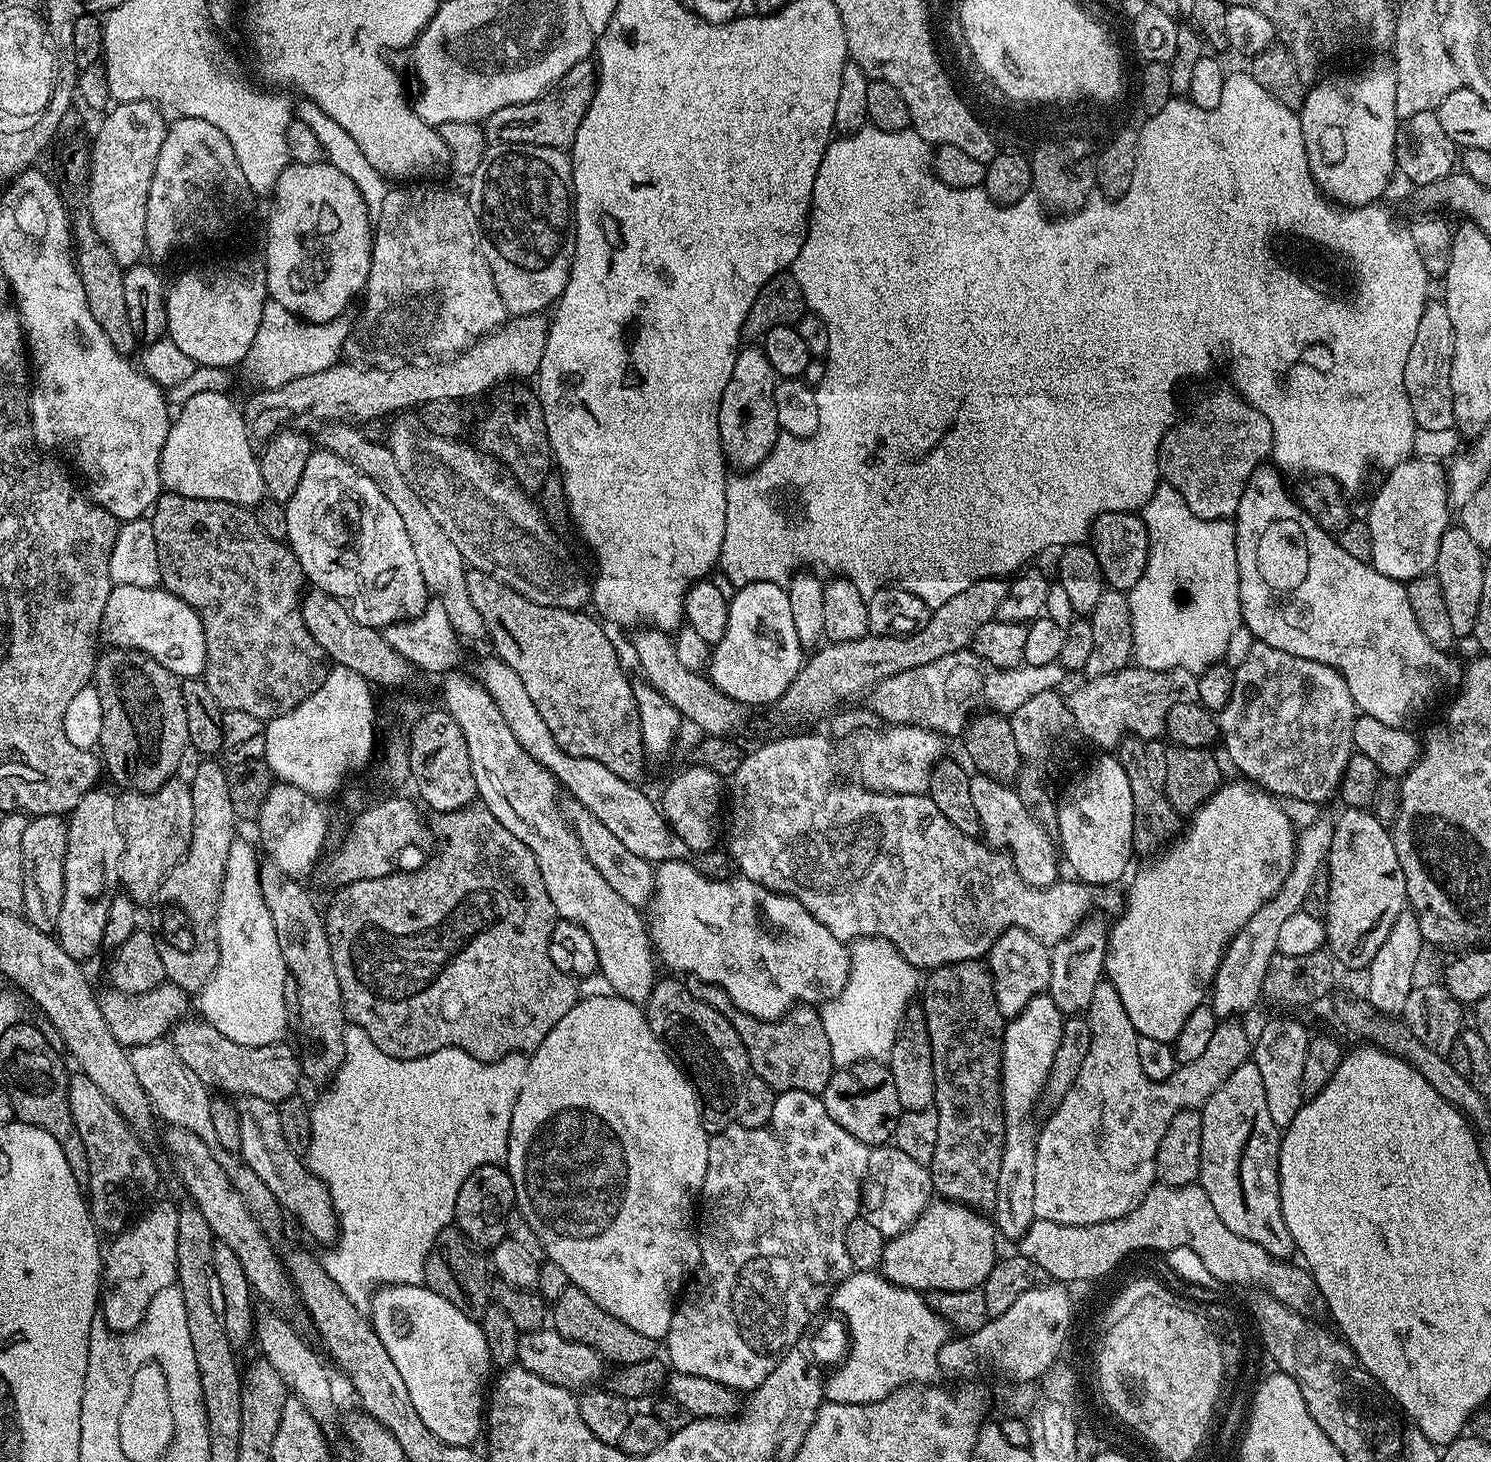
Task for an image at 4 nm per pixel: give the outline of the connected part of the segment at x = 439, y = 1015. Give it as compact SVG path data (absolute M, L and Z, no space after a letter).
M473 802L453 812L439 813L435 819L436 821L431 821L430 828L434 833L435 839L437 841L441 840L440 853L429 864L422 865L417 872L397 870L382 878L366 878L362 882L345 884L336 892L337 896L333 898L332 905L323 913L326 938L329 939L330 954L333 955L334 969L341 987L341 996L344 999L344 1015L351 1023L357 1024L362 1030L366 1030L366 1034L372 1039L374 1046L378 1046L378 1050L382 1050L387 1056L393 1056L399 1060L417 1060L423 1056L434 1054L443 1048L461 1048L466 1054L470 1054L487 1064L501 1060L504 1056L509 1056L515 1052L531 1054L535 1052L536 1047L546 1038L546 1034L550 1034L550 1030L554 1030L554 1026L558 1026L558 1022L562 1022L562 1018L566 1018L566 1014L570 1014L570 1010L578 999L577 977L558 970L558 966L554 966L554 962L550 958L550 950L548 949L550 946L550 934L558 917L554 910L554 902L550 902L550 894L546 894L546 882L542 882L542 870L538 870L538 862L534 858L534 854L530 854L528 847L522 842L518 842L518 838L514 838L514 834L510 834L510 830L506 830L506 826L502 826L502 822L498 822L498 818L494 818L494 814L490 814L490 810L479 802Z

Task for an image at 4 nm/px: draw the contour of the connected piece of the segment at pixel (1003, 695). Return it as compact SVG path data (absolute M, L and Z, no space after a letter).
M965 650L938 658L938 662L894 674L872 689L866 704L885 725L909 724L938 732L945 738L959 737L974 714L985 710L1011 714L1036 694L1057 691L1064 679L1066 673L1059 662L1046 666L1023 663L1019 668L993 668L975 652Z

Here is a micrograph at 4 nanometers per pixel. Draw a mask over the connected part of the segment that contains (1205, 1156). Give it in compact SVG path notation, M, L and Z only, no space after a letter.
M1245 1062L1237 1066L1234 1074L1230 1074L1230 1078L1222 1082L1218 1091L1211 1093L1205 1099L1204 1107L1200 1112L1200 1121L1202 1122L1202 1166L1198 1183L1210 1198L1214 1210L1218 1210L1218 1218L1222 1218L1222 1222L1226 1222L1228 1229L1238 1234L1238 1238L1246 1238L1262 1246L1262 1250L1266 1250L1266 1254L1270 1254L1277 1262L1287 1261L1288 1255L1296 1252L1296 1243L1290 1230L1286 1230L1286 1218L1282 1218L1282 1202L1280 1201L1280 1137L1282 1132L1277 1128L1274 1118L1270 1118L1270 1110L1266 1110L1266 1089L1262 1087L1262 1074L1258 1074L1258 1066L1254 1062Z

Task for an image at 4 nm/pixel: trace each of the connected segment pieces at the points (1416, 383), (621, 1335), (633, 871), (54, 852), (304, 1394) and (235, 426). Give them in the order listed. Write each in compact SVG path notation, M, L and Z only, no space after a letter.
M1436 298L1422 310L1418 331L1414 333L1414 346L1410 346L1410 358L1406 358L1404 385L1414 410L1414 422L1422 430L1450 430L1454 427L1454 398L1450 390L1450 366L1454 362L1454 326L1450 322L1450 310L1443 299Z
M571 1286L562 1290L562 1294L551 1305L550 1324L558 1334L562 1334L562 1338L590 1346L605 1361L612 1363L613 1360L613 1365L616 1366L646 1362L657 1355L657 1341L646 1338L646 1334L638 1334L638 1330L630 1330L626 1322L606 1314L606 1310L602 1310L602 1306L598 1306L598 1302L590 1298L590 1294Z
M565 799L562 811L580 840L580 845L590 866L594 866L594 870L598 870L598 874L602 874L602 878L606 878L606 882L610 882L613 890L621 898L626 898L626 902L630 902L630 906L641 910L647 909L652 902L652 894L656 890L656 875L653 865L647 860L638 858L638 854L634 854L633 851L626 850L622 846L622 840L617 839L586 806L582 806L576 799Z
M46 814L31 817L22 834L22 902L23 917L38 930L55 933L61 917L66 885L65 863L68 821L64 816Z
M260 1306L255 1309L256 1331L255 1343L260 1343L259 1355L268 1360L270 1366L278 1374L278 1378L285 1384L287 1391L297 1400L301 1400L310 1410L317 1421L325 1422L332 1416L332 1380L320 1361L320 1356L299 1336L292 1332L292 1328L283 1320L279 1311L268 1306Z
M227 391L200 393L179 405L177 412L180 413L177 416L175 413L168 429L168 437L162 446L160 483L167 491L176 492L179 496L199 500L225 500L231 504L239 504L241 508L251 509L259 505L266 496L258 452L257 449L252 449L253 437L250 435L246 416L244 420L239 406L228 395Z

